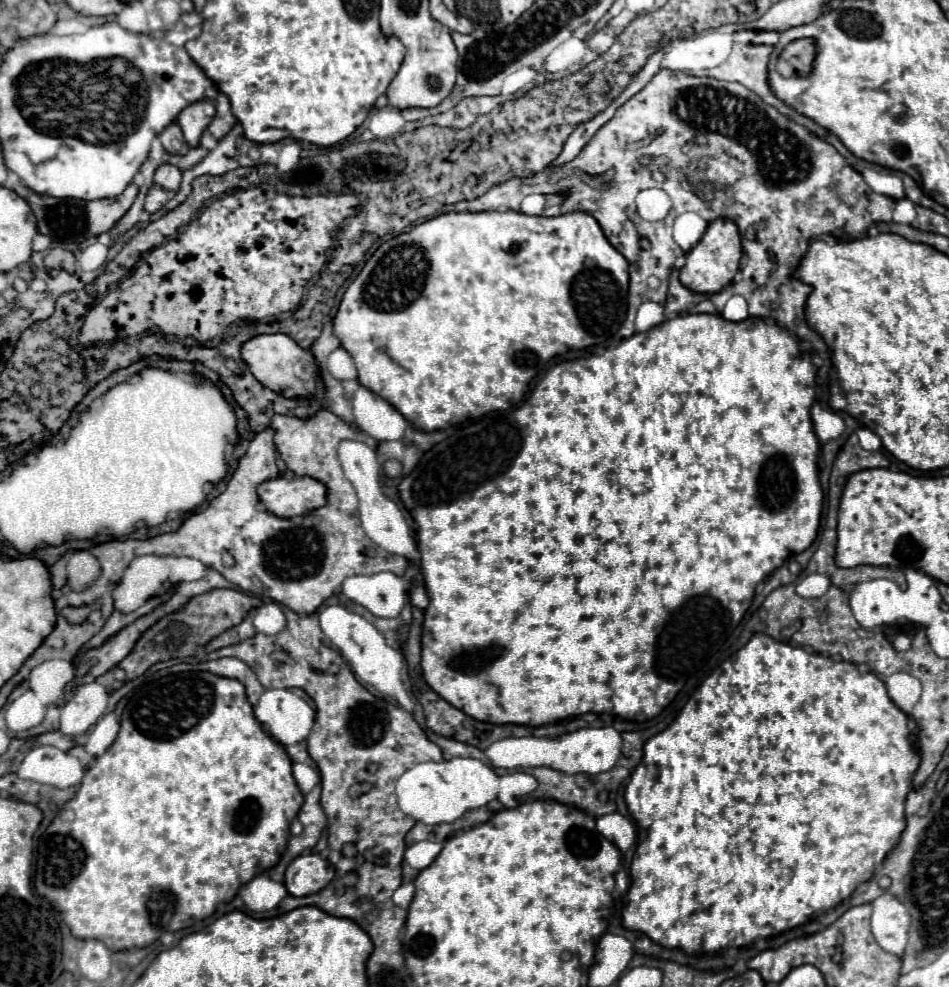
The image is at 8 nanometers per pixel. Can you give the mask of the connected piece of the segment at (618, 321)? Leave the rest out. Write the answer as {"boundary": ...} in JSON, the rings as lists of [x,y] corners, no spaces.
{"boundary":[[[446,212],[446,214],[440,214],[436,218],[430,218],[422,224],[416,224],[412,230],[404,232],[404,234],[398,234],[394,236],[392,240],[386,240],[378,246],[378,250],[370,256],[370,260],[364,264],[362,272],[356,276],[356,280],[348,286],[348,290],[344,292],[342,296],[342,302],[338,306],[338,312],[336,312],[336,318],[334,318],[334,334],[338,336],[342,348],[352,356],[356,368],[358,368],[358,382],[362,386],[366,386],[368,390],[372,390],[374,394],[378,394],[380,398],[392,402],[392,406],[396,406],[400,410],[400,414],[404,414],[404,418],[414,424],[418,430],[424,430],[424,432],[434,432],[434,430],[442,430],[442,428],[449,428],[458,424],[461,424],[468,419],[479,418],[488,414],[488,412],[506,412],[506,410],[512,410],[516,408],[522,398],[526,396],[528,388],[530,388],[530,382],[532,378],[542,372],[542,368],[548,366],[548,362],[558,356],[558,354],[564,354],[566,350],[582,350],[582,348],[588,348],[588,346],[596,346],[596,344],[602,344],[606,338],[610,338],[612,334],[618,332],[618,328],[622,326],[624,318],[626,318],[626,308],[628,308],[628,262],[624,260],[624,256],[608,242],[608,238],[604,236],[600,224],[586,212],[570,212],[570,214],[562,214],[562,216],[556,216],[556,218],[546,218],[546,216],[526,216],[522,212]]]}

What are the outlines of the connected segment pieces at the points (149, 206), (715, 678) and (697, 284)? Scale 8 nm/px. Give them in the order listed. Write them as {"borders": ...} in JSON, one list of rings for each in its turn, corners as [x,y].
{"borders":[[[[152,186],[146,194],[146,204],[144,204],[144,210],[148,214],[154,214],[158,212],[164,204],[168,202],[168,192],[166,190],[160,190],[160,186]]],[[[756,634],[736,652],[728,666],[712,672],[702,686],[686,702],[678,718],[660,734],[644,744],[642,770],[634,770],[626,786],[624,798],[630,816],[638,826],[638,846],[630,866],[632,884],[626,894],[626,908],[622,924],[628,930],[644,932],[652,942],[664,948],[678,948],[686,954],[720,952],[730,946],[744,946],[756,940],[770,938],[778,932],[804,924],[810,916],[828,912],[866,880],[872,878],[876,866],[896,846],[904,826],[904,798],[910,790],[910,778],[916,772],[916,750],[910,742],[908,716],[892,704],[886,684],[872,672],[858,672],[858,668],[844,660],[812,654],[800,646],[778,642],[766,634]]],[[[718,218],[716,222],[708,224],[708,230],[704,232],[702,240],[686,254],[686,264],[680,270],[680,282],[690,292],[716,294],[734,280],[740,258],[742,258],[742,246],[740,246],[740,234],[736,230],[736,224]]]]}

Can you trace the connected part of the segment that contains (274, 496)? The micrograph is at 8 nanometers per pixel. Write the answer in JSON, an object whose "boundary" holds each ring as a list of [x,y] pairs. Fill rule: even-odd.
{"boundary":[[[278,476],[262,482],[256,492],[264,508],[278,518],[302,516],[326,502],[324,484],[308,476]]]}

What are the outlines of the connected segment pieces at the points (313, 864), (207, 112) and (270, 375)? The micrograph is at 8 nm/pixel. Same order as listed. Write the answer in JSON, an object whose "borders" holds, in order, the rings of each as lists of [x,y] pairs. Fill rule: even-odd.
{"borders":[[[[302,854],[286,868],[284,886],[292,896],[320,892],[334,878],[334,866],[320,854]]],[[[208,100],[194,102],[192,106],[188,106],[186,110],[180,112],[178,124],[180,124],[180,128],[184,132],[184,140],[188,142],[190,148],[200,146],[200,136],[212,122],[214,114],[216,114],[216,106],[214,106],[214,102],[208,102]]],[[[260,334],[246,340],[240,348],[240,358],[248,364],[250,372],[260,384],[284,394],[286,398],[314,396],[316,392],[316,360],[308,350],[300,350],[300,346],[296,346],[296,342],[292,342],[292,338],[286,334]]]]}

